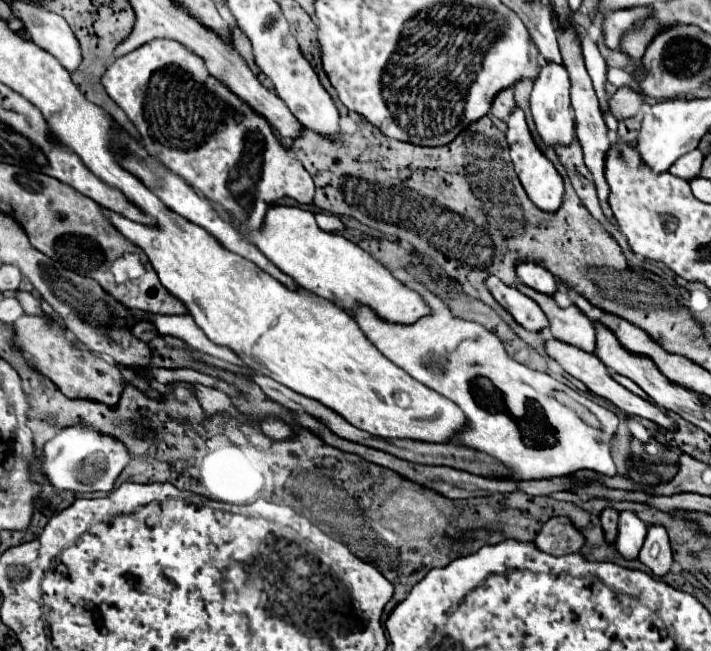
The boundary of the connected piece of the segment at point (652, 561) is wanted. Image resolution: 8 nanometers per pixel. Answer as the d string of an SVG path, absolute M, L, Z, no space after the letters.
M662 524L648 526L648 534L644 546L638 554L640 562L646 564L656 576L664 576L672 566L672 548L668 540L668 532Z

